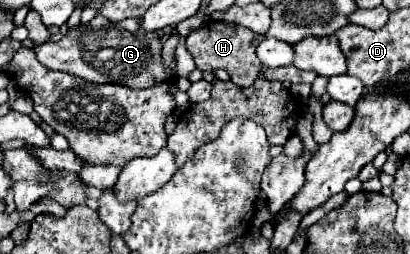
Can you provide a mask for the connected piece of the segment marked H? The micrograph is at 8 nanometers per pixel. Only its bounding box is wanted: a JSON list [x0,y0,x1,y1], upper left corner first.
[186,19,316,87]

